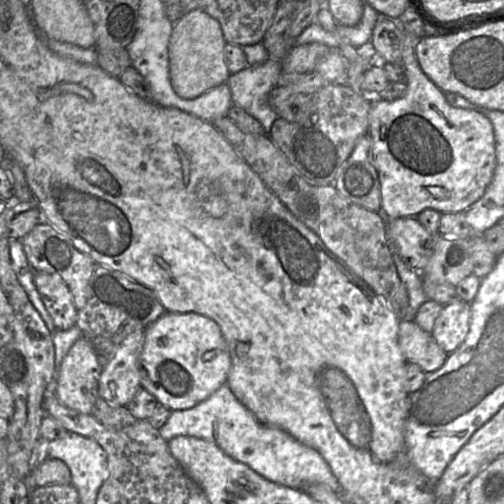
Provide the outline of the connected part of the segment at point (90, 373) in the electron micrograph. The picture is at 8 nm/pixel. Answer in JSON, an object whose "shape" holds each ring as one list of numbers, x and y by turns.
{"shape":[[81,336,70,348,56,374,55,394,64,406,92,414,99,397,99,378,103,366,92,343]]}

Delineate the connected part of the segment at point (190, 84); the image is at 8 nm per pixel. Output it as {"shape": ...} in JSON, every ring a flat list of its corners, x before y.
{"shape":[[199,7,174,23,168,46,169,77,171,86,179,97,196,98,227,82,230,73,225,63,225,44,219,22]]}

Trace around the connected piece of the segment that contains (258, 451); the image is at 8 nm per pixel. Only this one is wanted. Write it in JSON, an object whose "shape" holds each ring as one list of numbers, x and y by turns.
{"shape":[[227,383,192,408,172,410,159,431,166,441,187,435,214,442,235,460,245,463,264,478,286,487,303,489,312,484,325,484,336,493,340,489,336,477,318,451,280,428,259,422,237,399]]}

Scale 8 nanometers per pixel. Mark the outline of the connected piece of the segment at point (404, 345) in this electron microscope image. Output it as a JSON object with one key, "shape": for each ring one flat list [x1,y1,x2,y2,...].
{"shape":[[400,321,399,345,406,362,417,364,425,373,439,369,448,356,431,333,421,329,414,321]]}

